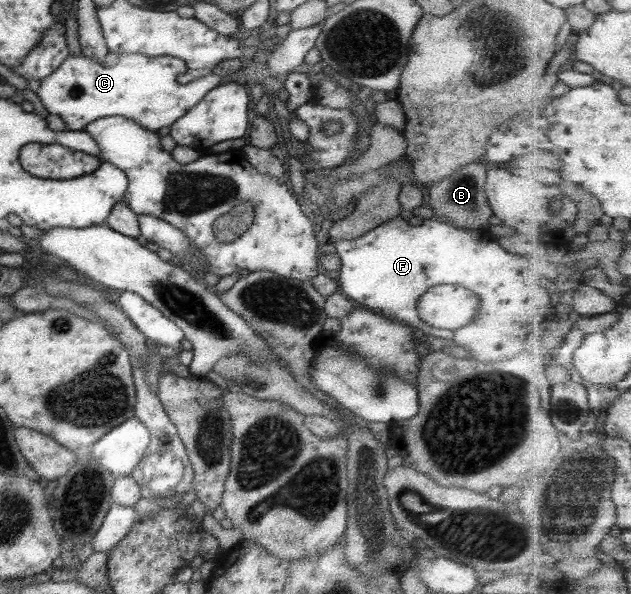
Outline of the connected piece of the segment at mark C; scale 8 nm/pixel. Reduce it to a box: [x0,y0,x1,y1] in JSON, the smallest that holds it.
[35,52,236,132]

